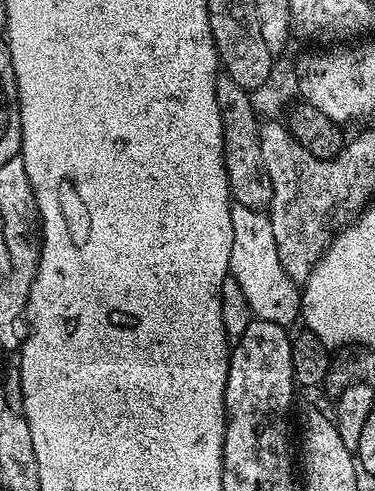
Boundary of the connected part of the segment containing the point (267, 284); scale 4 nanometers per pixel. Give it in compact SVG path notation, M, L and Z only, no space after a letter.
M236 203L230 211L230 223L234 223L234 247L230 247L228 271L238 281L253 318L292 327L301 316L302 293L297 282L291 281L282 271L278 243L274 243L274 227L267 212Z

